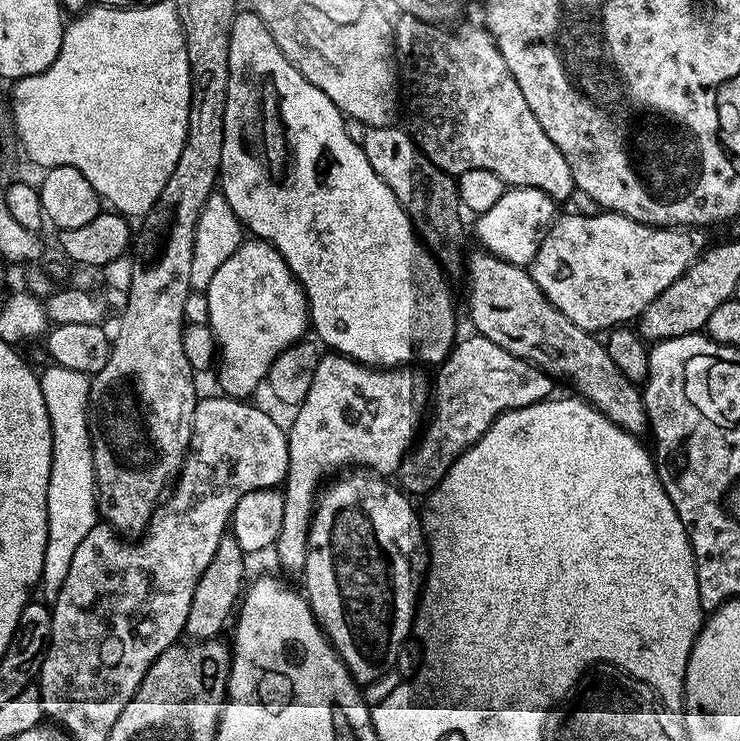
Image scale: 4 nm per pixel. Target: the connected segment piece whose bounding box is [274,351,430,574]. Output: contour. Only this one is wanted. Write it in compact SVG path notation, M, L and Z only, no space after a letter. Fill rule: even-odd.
M333 351L321 355L310 394L295 409L296 417L286 428L288 476L282 485L282 530L278 530L274 545L274 553L286 571L300 574L306 566L312 513L324 476L339 468L355 469L355 464L372 474L399 473L400 464L418 439L422 417L430 408L430 380L420 372L416 366L369 368Z

